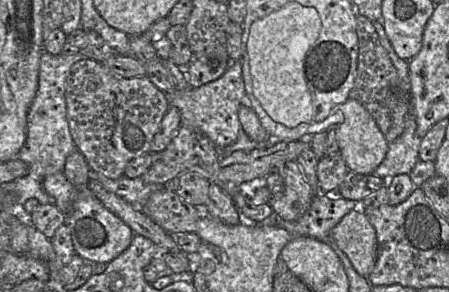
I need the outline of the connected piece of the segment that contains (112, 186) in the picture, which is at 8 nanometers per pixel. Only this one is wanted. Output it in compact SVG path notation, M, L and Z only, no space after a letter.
M91 169L90 179L97 180L104 189L123 198L139 212L143 212L152 193L165 187L164 184L145 183L141 177L131 179L124 175L119 179L110 179L100 173L93 172Z

